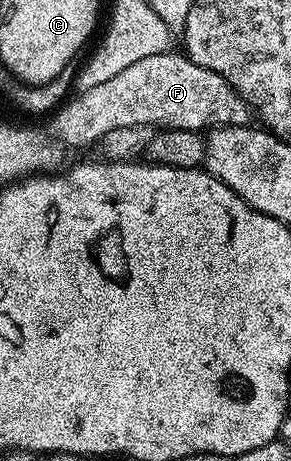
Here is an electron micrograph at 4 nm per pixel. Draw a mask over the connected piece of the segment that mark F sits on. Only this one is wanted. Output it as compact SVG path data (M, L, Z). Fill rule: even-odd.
M174 53L144 56L144 60L136 60L136 64L124 68L124 72L112 76L112 80L104 80L104 84L96 84L96 88L81 91L77 95L79 98L71 97L53 115L53 133L57 141L67 147L90 146L112 132L112 128L133 126L202 132L216 126L251 125L249 104L236 93L232 84L228 84L228 80L224 80L224 76L196 64L185 53Z

